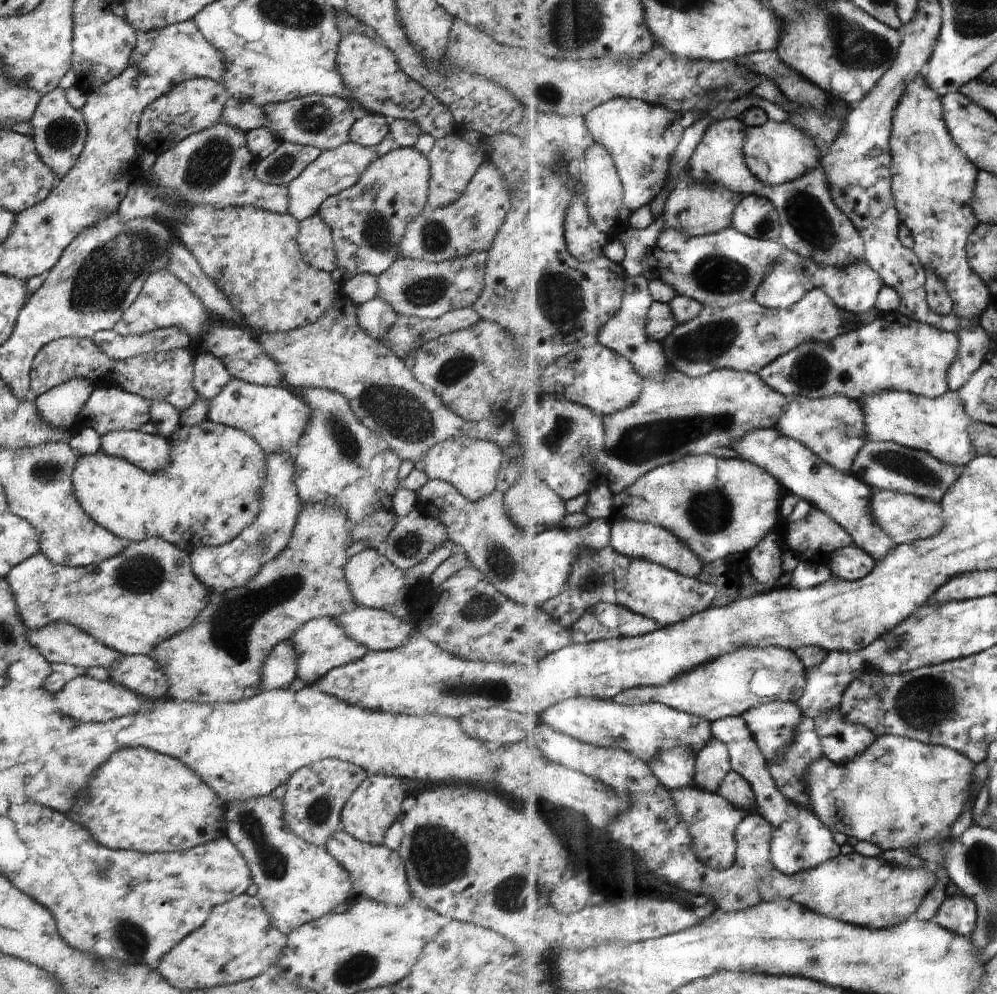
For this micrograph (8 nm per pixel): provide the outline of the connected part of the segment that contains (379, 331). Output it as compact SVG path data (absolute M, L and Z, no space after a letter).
M372 298L358 305L356 318L360 328L364 328L372 338L384 342L384 336L390 330L390 326L396 322L397 314L380 298Z

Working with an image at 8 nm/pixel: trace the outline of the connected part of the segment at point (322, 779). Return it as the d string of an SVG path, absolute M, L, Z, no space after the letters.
M338 759L320 760L296 770L286 782L286 794L280 799L288 830L306 842L324 846L326 840L341 828L344 805L368 775L363 768Z

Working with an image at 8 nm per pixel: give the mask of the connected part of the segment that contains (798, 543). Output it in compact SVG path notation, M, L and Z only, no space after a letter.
M813 506L805 520L792 522L785 521L781 536L783 542L792 552L796 559L802 562L810 562L811 564L826 565L829 564L830 558L836 550L841 550L855 545L854 538L849 534L846 528L843 528L832 516L823 512L819 507Z

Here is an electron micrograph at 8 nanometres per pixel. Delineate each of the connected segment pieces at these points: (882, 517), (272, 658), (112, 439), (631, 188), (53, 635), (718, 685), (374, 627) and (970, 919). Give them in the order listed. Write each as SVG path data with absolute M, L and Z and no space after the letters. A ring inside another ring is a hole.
M875 490L871 499L871 514L875 516L875 522L895 540L896 545L931 538L939 534L945 526L941 503L888 490Z
M286 640L277 644L264 660L260 672L260 690L296 687L296 664L298 652L294 650L292 642Z
M120 430L101 437L100 451L123 458L150 474L162 472L170 464L170 445L163 436Z
M625 97L598 106L586 118L595 142L606 147L615 159L624 184L625 206L636 212L651 205L666 186L670 156L684 136L680 118L662 106Z
M54 622L48 626L42 626L40 630L36 631L24 626L24 634L26 634L26 640L35 646L49 663L72 664L72 666L82 666L82 668L102 666L102 668L108 669L112 666L112 662L116 662L120 658L120 652L100 644L96 638L68 622Z
M746 646L733 654L724 655L716 661L708 662L691 672L685 673L670 685L660 687L635 686L634 688L628 688L612 700L628 705L663 703L671 708L707 719L712 724L729 717L742 717L752 708L773 701L797 702L799 695L803 693L807 686L805 672L806 667L803 660L791 649L776 646L770 646L769 648Z
M357 606L352 612L335 618L352 640L368 647L369 651L398 648L416 631L416 626L402 622L386 610Z
M960 892L943 902L934 920L952 932L971 937L979 921L979 907L972 898Z

